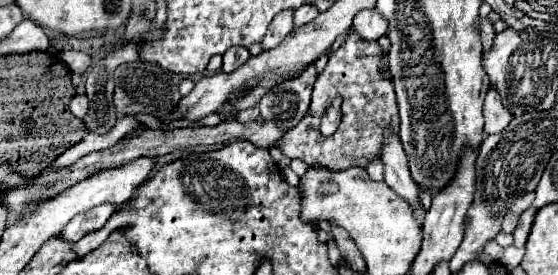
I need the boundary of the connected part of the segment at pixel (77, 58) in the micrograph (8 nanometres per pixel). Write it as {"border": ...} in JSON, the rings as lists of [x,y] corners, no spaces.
{"border":[[[64,51],[60,53],[61,60],[69,66],[72,73],[83,74],[92,63],[93,55],[85,54],[81,51]]]}

